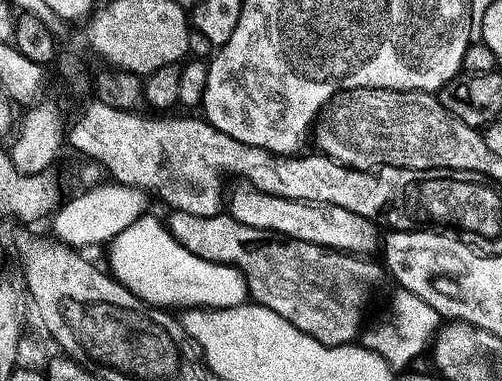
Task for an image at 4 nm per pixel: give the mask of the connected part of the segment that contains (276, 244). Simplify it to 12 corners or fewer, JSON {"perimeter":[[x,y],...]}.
{"perimeter":[[173,213],[194,256],[232,266],[251,301],[350,346],[386,278],[372,260]]}

